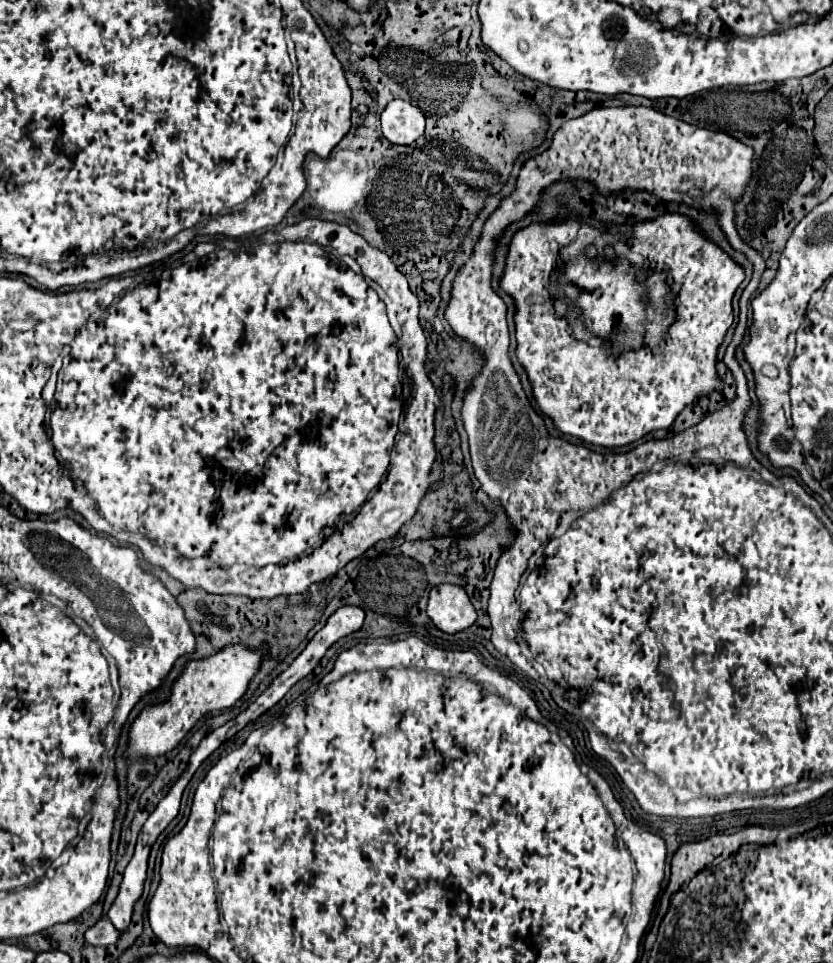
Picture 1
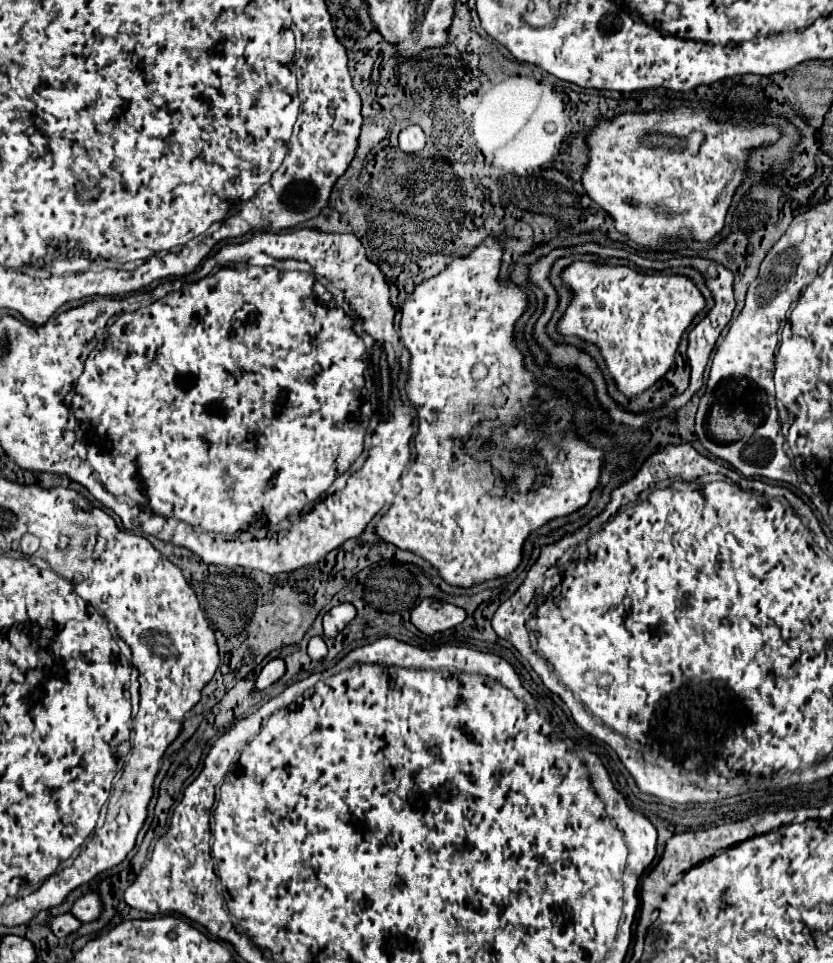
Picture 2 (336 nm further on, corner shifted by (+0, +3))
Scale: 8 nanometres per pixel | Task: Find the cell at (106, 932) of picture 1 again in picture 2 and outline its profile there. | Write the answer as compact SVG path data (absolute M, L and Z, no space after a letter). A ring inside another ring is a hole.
M62 914L62 916L56 916L56 918L52 918L50 920L50 928L52 928L52 932L60 938L60 940L64 940L68 934L72 934L72 932L76 932L80 926L82 926L84 922L80 922L74 914Z

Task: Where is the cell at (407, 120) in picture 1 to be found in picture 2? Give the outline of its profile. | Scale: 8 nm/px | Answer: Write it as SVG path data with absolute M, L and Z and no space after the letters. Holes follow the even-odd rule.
M410 124L400 132L400 150L408 154L416 154L424 148L424 132L418 124Z

